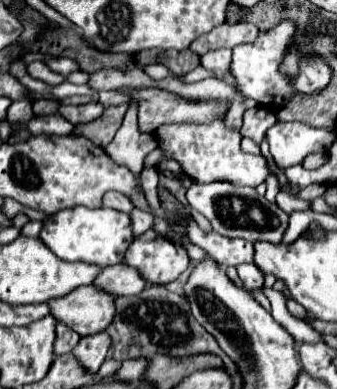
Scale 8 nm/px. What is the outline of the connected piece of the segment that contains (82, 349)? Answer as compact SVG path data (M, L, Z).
M102 331L102 333L82 337L80 343L74 347L74 355L90 373L96 373L102 361L106 359L108 347L110 347L110 337Z

